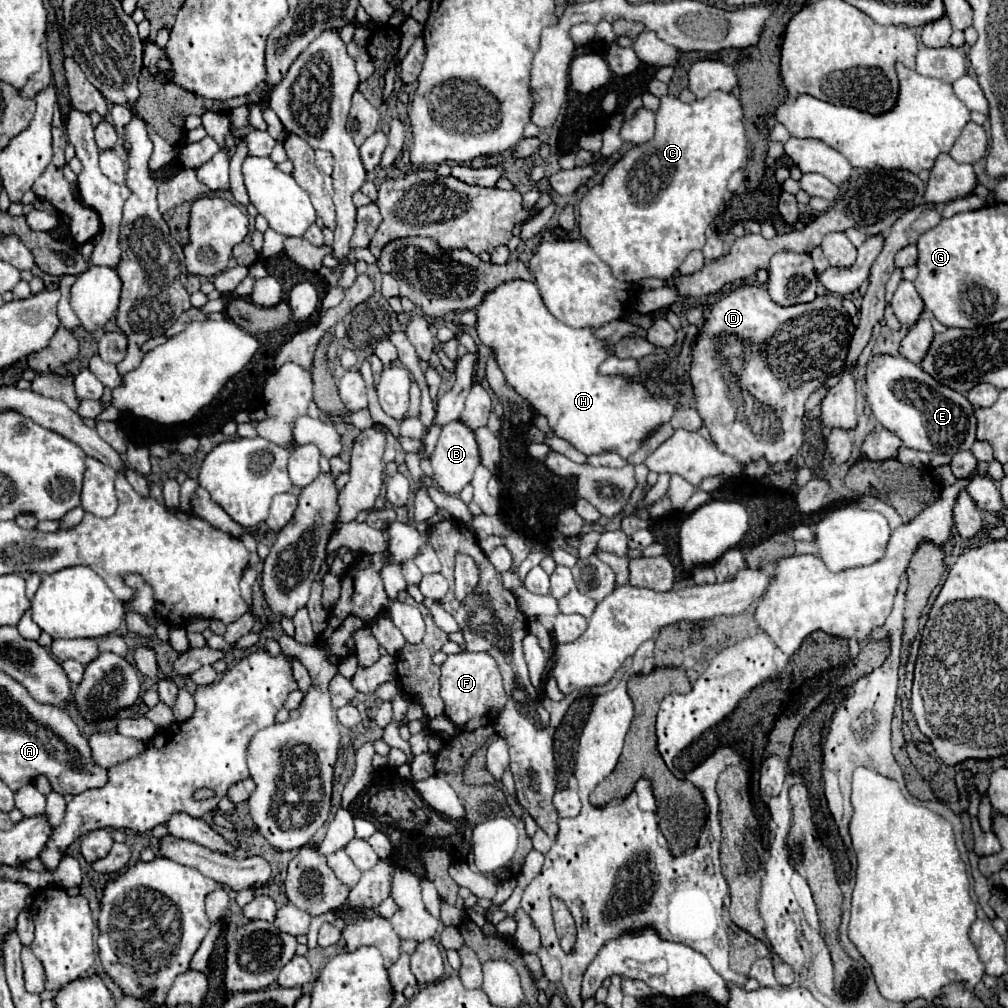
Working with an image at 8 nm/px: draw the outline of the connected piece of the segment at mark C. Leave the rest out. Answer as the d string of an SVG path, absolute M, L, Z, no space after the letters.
M710 92L704 100L696 100L692 104L684 104L680 102L676 96L662 96L660 98L660 108L656 112L656 136L648 142L648 144L638 144L632 150L628 150L614 166L612 170L604 176L604 180L600 184L596 184L594 188L590 188L586 192L586 196L582 198L578 210L580 210L580 232L582 236L588 240L588 244L594 248L594 252L612 268L612 274L618 280L628 280L628 282L638 282L644 278L670 278L678 266L682 264L682 260L692 252L692 250L700 250L706 242L706 228L710 226L710 222L716 218L720 204L724 202L724 194L726 194L726 184L728 178L732 176L734 170L742 168L746 164L748 158L748 140L744 136L744 122L742 122L742 106L740 100L734 98L734 94L726 94L726 92Z

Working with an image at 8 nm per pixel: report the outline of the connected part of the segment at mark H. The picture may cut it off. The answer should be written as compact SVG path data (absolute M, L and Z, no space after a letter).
M510 280L496 286L482 298L480 308L476 310L478 322L476 332L484 346L494 350L500 370L508 386L512 386L522 398L526 398L534 410L548 418L556 436L568 440L582 454L600 454L600 452L616 452L622 458L634 454L642 442L656 432L664 422L672 418L676 406L670 406L670 398L654 396L644 384L628 382L624 376L600 376L598 366L606 360L610 350L602 340L592 336L590 328L570 328L562 324L558 318L550 314L538 286L526 280Z

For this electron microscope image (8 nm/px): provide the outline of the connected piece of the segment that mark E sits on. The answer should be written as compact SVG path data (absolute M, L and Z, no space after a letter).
M878 354L874 356L866 366L866 400L872 410L872 416L892 434L896 434L906 448L922 450L922 452L940 452L954 456L956 452L970 450L976 442L976 418L972 404L962 396L960 392L946 388L938 384L930 374L926 374L922 368L912 364L906 358Z

